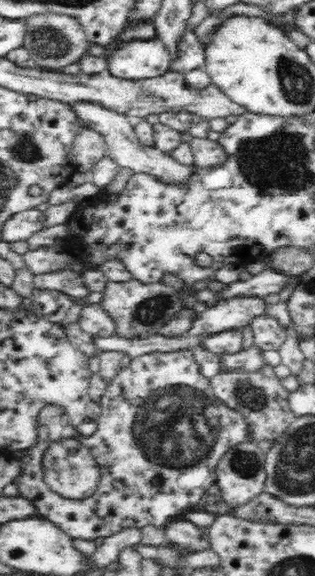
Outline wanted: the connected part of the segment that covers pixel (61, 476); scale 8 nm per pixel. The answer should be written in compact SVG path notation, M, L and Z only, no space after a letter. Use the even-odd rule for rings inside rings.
M70 438L53 441L42 457L44 457L44 481L56 493L68 499L82 499L90 497L95 492L101 471L92 453L78 441Z

